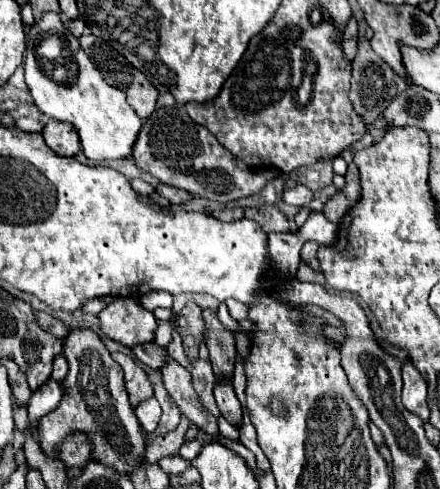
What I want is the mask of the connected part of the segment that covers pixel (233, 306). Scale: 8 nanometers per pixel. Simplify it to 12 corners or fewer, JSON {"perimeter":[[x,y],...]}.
{"perimeter":[[233,298],[226,300],[228,312],[238,322],[248,320],[250,306]]}

